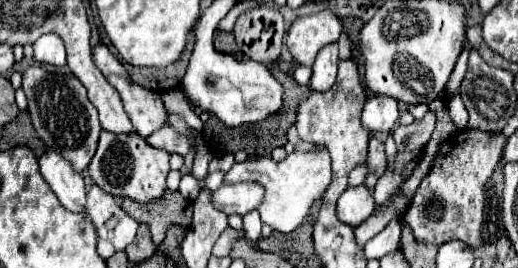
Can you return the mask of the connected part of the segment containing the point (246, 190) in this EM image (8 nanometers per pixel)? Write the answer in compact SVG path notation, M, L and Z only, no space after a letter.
M241 182L241 184L221 184L219 190L213 192L213 204L225 214L245 216L247 212L259 208L265 198L265 188L257 182Z

